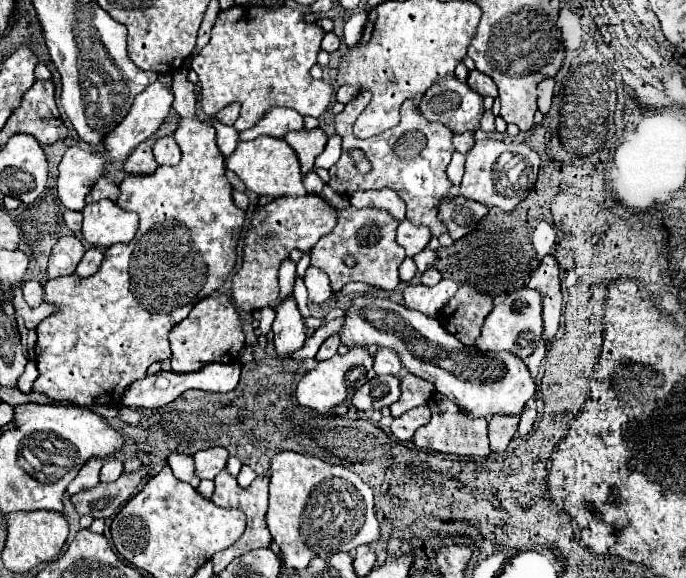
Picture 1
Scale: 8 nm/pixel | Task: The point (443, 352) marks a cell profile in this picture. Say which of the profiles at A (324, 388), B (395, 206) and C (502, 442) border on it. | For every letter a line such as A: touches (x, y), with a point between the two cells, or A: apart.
A: touches (358, 345)
B: apart
C: touches (503, 415)

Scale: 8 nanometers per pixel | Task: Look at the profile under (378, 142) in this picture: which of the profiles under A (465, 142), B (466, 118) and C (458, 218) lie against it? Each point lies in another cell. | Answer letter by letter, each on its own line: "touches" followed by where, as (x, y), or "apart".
A: touches (452, 142)
B: touches (434, 121)
C: touches (438, 213)

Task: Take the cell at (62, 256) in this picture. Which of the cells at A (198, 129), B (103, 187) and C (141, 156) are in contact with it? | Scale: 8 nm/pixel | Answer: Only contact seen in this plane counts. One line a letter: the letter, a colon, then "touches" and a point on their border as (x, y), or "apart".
A: touches (61, 275)
B: apart
C: apart

